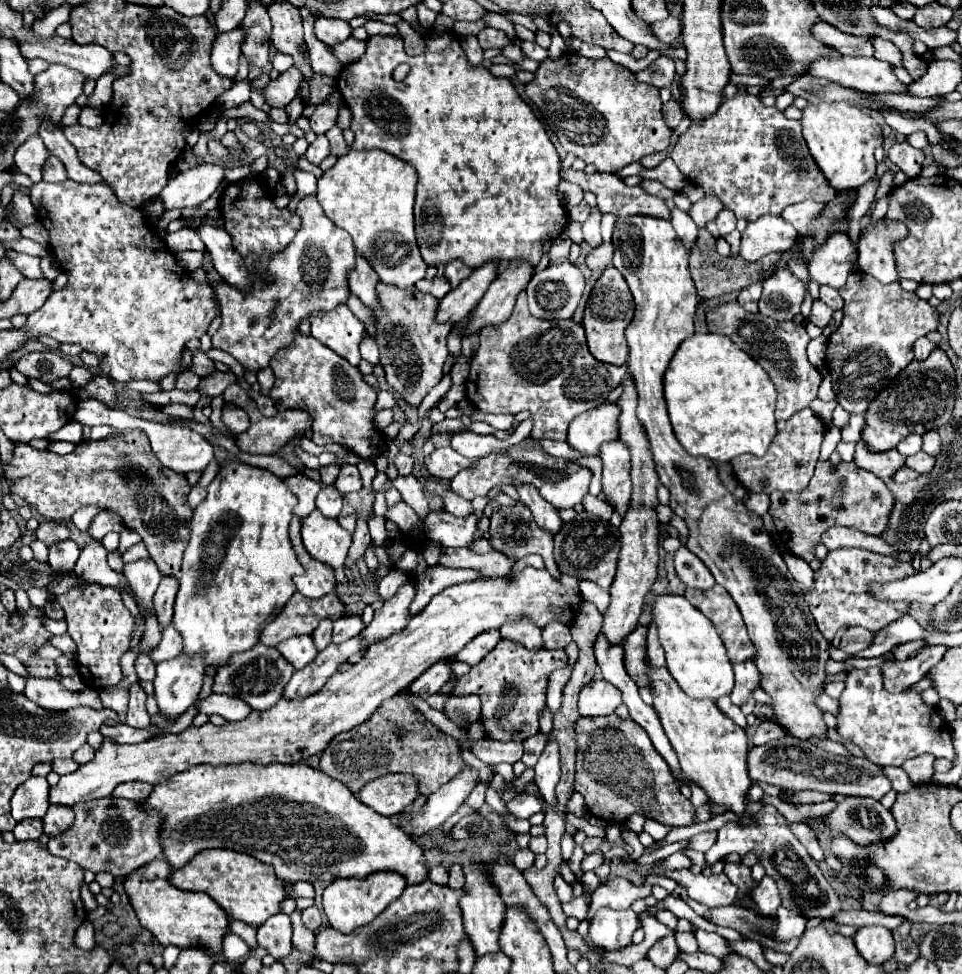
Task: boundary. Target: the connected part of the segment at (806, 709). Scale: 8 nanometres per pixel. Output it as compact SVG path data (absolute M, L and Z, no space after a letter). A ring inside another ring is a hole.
M627 216L627 218L617 218L617 222L615 222L615 230L613 230L613 246L615 246L615 250L617 250L617 252L615 252L615 258L613 258L613 266L623 274L623 278L627 280L627 284L629 284L629 288L631 288L631 294L633 294L633 298L635 298L635 318L633 318L631 326L625 330L625 336L627 336L627 342L629 342L629 374L635 376L635 386L637 386L637 390L639 390L639 420L641 420L643 426L647 428L647 436L649 436L649 442L651 442L651 450L653 450L653 458L655 458L655 466L657 466L657 474L659 474L659 478L661 478L661 484L665 484L665 486L669 488L669 492L671 492L671 504L669 504L669 506L673 508L673 512L675 512L677 516L681 516L681 518L687 522L689 538L687 538L687 544L685 544L685 546L687 546L697 558L703 560L703 564L711 570L715 582L717 582L719 586L723 586L723 588L731 594L731 598L735 600L737 608L741 610L743 620L745 620L747 630L749 630L749 638L751 638L751 642L753 642L755 648L757 648L755 664L757 664L757 668L759 668L759 672L761 672L761 676L763 676L761 688L763 688L765 692L769 692L769 696L771 696L771 700L773 700L771 706L773 706L773 710L775 710L775 720L777 720L777 722L779 722L789 734L793 734L793 736L797 736L797 738L801 738L801 740L809 740L811 736L815 736L815 738L825 738L825 728L827 728L827 726L825 726L825 722L823 722L823 718L821 718L823 712L815 706L813 698L815 698L815 694L821 692L823 682L825 682L825 678L827 678L825 662L829 660L829 652L827 652L829 642L821 636L821 632L819 632L819 628L817 628L817 624L815 624L811 612L807 610L807 606L805 606L805 602L803 602L803 590L801 590L799 582L793 580L793 576L791 576L791 572L789 572L789 568L787 568L783 556L779 554L779 550L777 550L775 544L773 544L773 538L769 536L769 532L763 530L763 522L761 522L761 518L759 518L757 514L751 514L751 512L743 506L741 500L733 498L733 496L725 490L725 486L723 486L723 484L719 482L719 478L717 478L717 468L715 468L715 464L713 464L709 458L703 458L703 456L689 456L689 454L685 452L685 448L677 442L673 430L671 430L671 424L669 424L669 416L667 416L667 408L665 408L665 398L663 398L663 374L665 374L665 370L667 370L667 364L669 364L671 356L673 356L675 350L679 348L679 344L681 344L685 338L689 338L689 336L693 334L693 316L695 316L697 302L699 302L699 296L697 296L695 286L693 286L691 276L689 276L689 250L687 250L687 248L683 246L683 242L677 238L677 234L675 234L675 230L673 230L673 226L671 226L669 220L663 220L663 218L651 218L651 216ZM751 560L755 560L755 568L751 568L751 566L747 564L747 562L751 562Z

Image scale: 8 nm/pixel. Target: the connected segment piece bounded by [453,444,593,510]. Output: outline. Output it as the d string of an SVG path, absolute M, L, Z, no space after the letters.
M517 444L515 448L511 448L509 456L503 456L503 458L485 456L471 470L463 470L461 474L457 474L453 478L453 490L459 496L463 496L465 500L473 500L475 496L487 496L489 490L499 482L509 484L511 478L517 482L533 484L551 506L561 510L561 508L573 508L575 504L583 502L585 494L589 492L593 472L575 462L569 462L563 458L553 458L553 456L545 454L539 448L539 444L535 444L531 450L525 450L523 444Z

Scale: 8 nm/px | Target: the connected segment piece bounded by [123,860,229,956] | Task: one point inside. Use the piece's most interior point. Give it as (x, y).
(175, 917)

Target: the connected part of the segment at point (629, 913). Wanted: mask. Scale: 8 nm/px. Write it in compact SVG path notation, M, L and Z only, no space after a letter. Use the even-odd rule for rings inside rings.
M599 910L589 926L589 938L601 950L623 950L631 944L631 936L637 928L639 918L633 910Z

